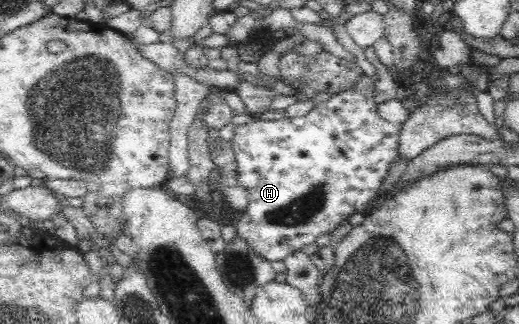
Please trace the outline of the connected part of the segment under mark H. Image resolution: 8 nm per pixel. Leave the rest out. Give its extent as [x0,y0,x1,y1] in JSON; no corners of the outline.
[231,75,401,262]

